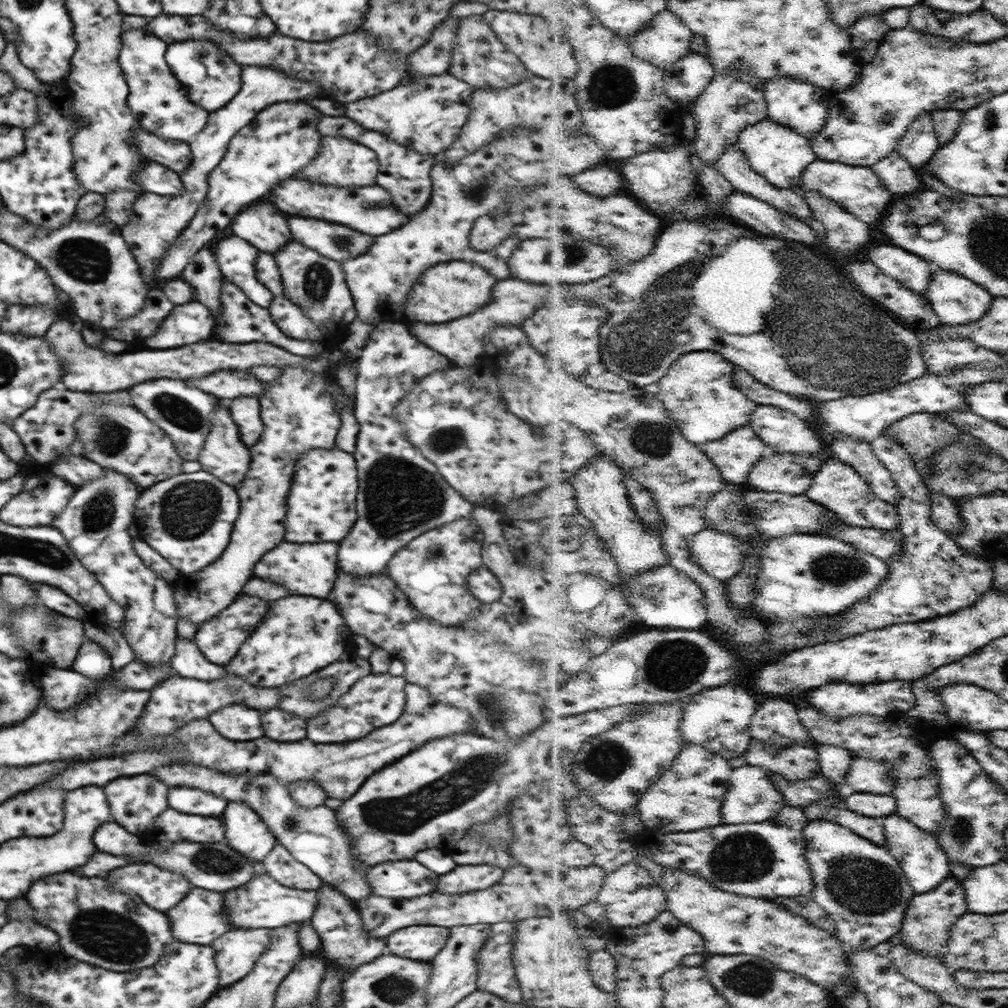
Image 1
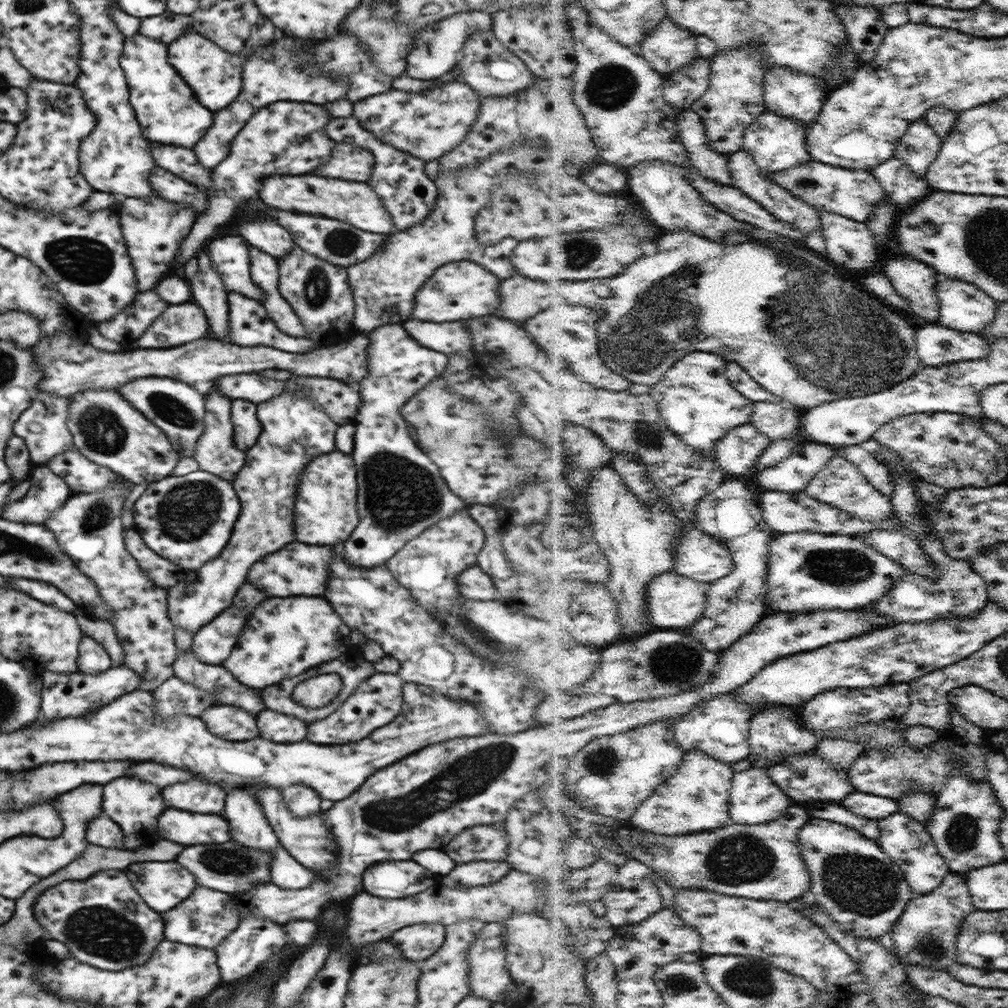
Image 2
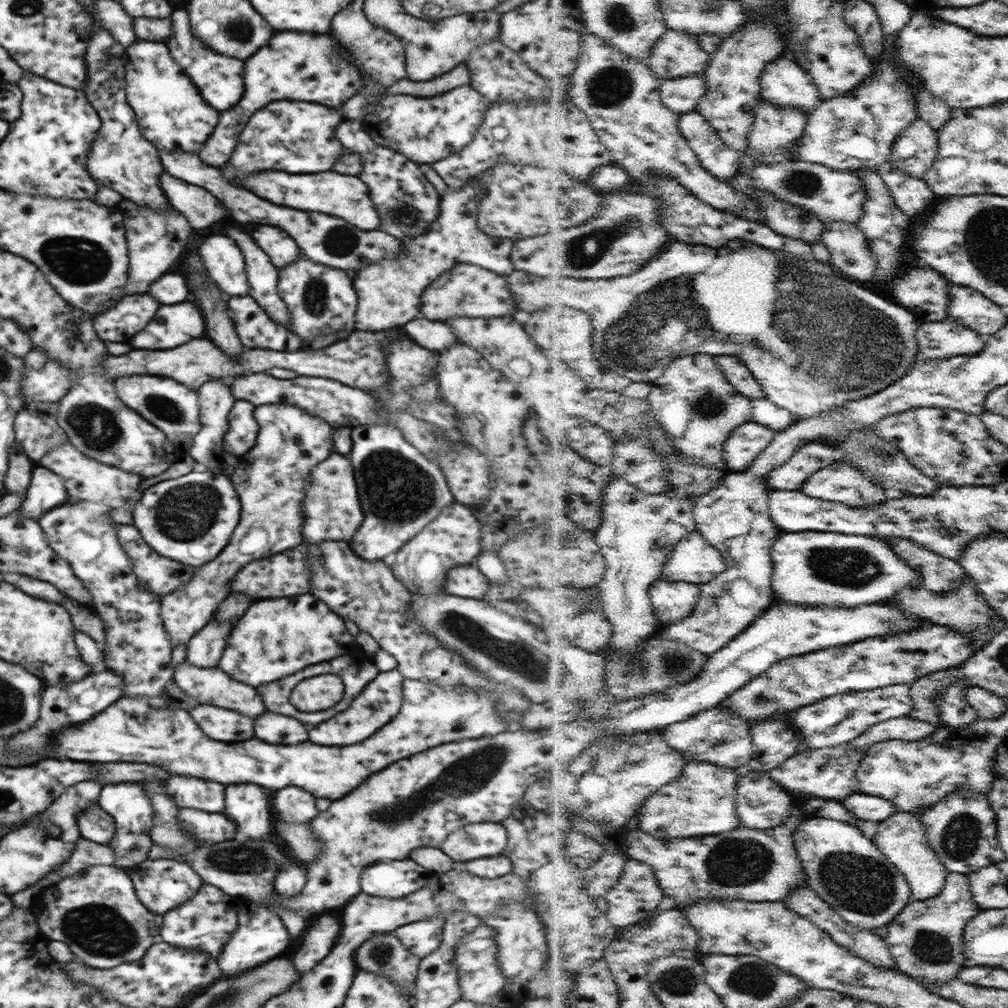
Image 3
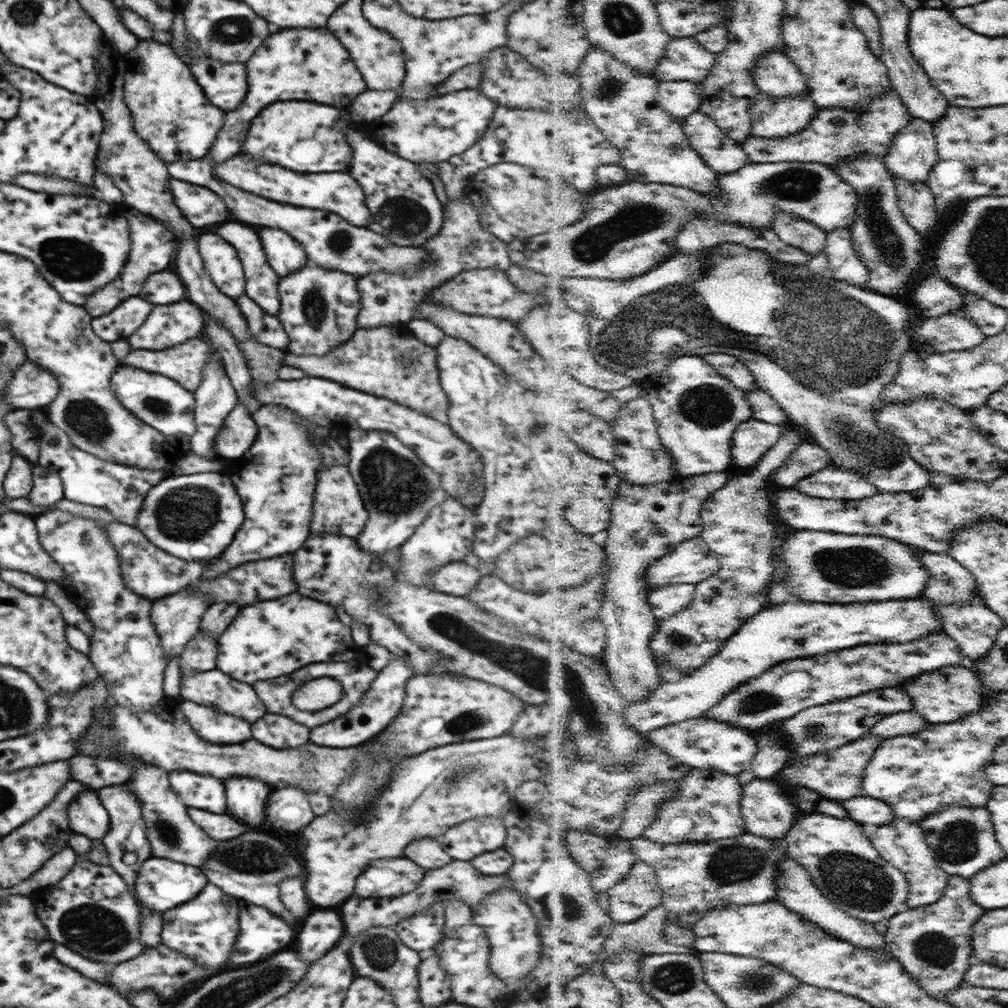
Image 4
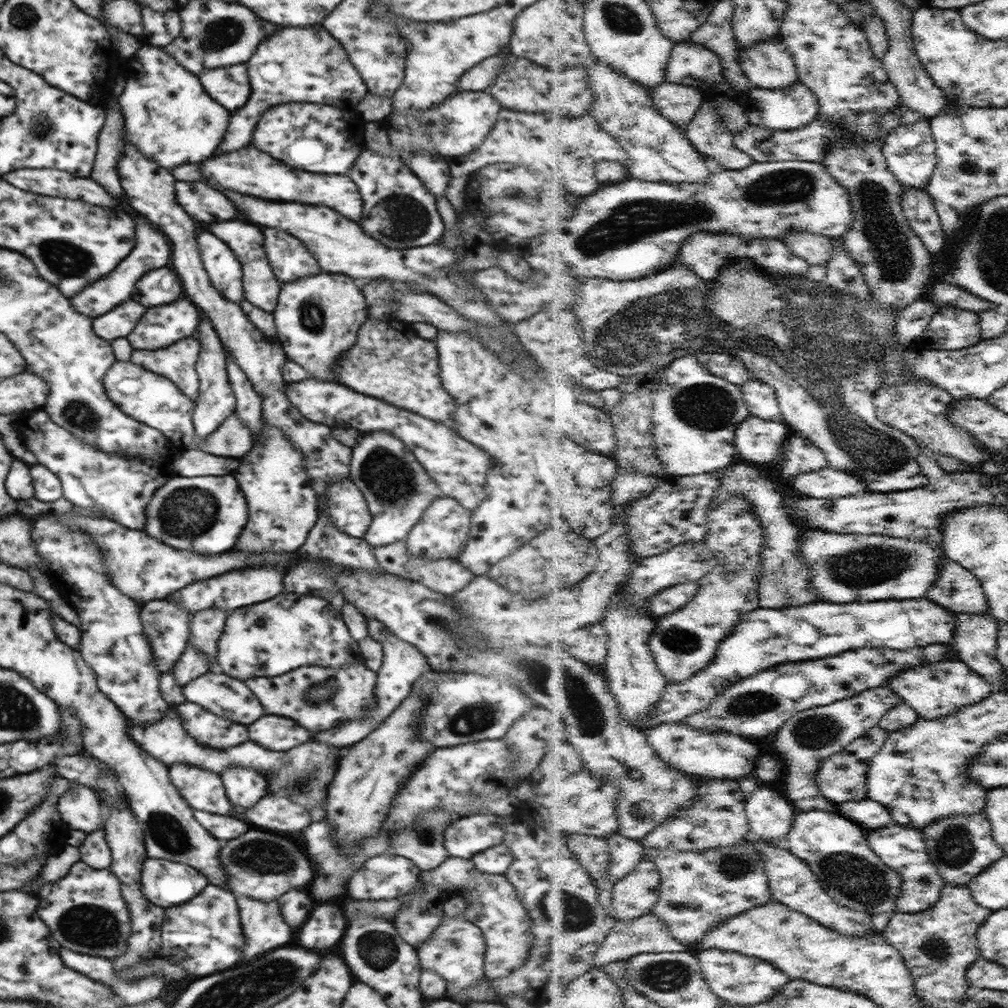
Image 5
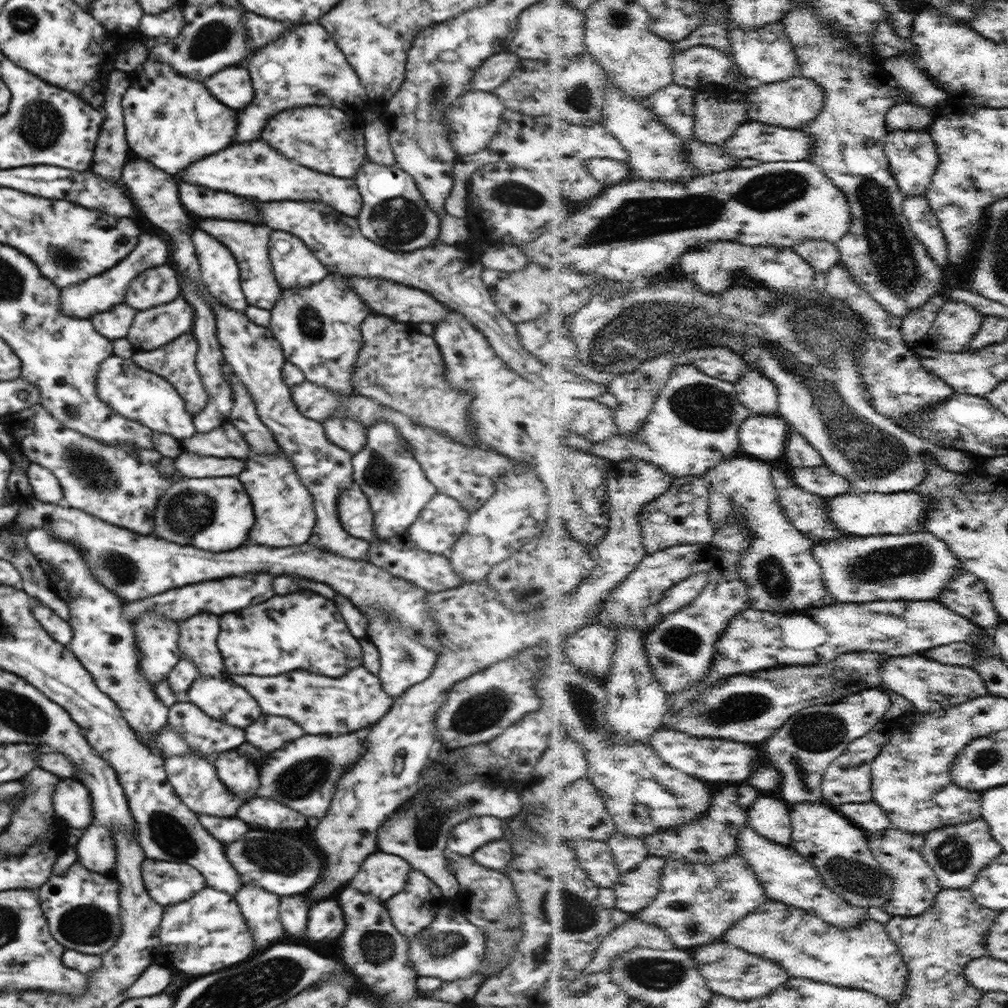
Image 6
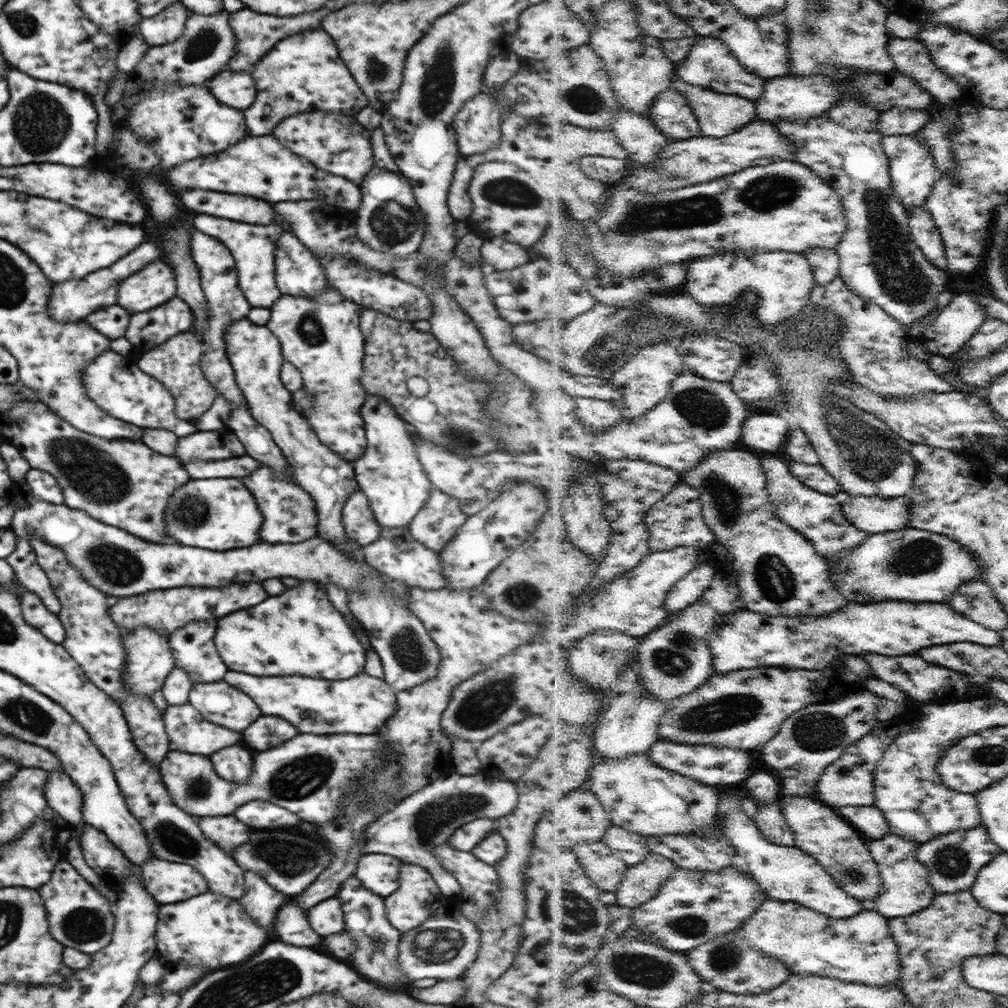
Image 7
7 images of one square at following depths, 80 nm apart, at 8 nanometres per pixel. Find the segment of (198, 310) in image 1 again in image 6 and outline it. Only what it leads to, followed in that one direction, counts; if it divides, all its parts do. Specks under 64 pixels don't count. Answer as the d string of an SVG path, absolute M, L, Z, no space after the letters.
M178 296L174 302L168 302L166 306L156 306L156 308L138 312L128 336L125 337L134 346L134 352L154 350L183 334L190 333L194 321L192 305Z

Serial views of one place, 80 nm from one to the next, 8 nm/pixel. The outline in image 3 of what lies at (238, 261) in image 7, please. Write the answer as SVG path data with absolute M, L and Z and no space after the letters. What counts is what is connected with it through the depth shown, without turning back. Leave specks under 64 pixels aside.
M228 228L226 234L236 240L238 248L240 248L245 256L246 275L248 285L250 285L249 295L266 311L266 314L271 319L274 319L280 325L284 325L286 329L291 330L289 328L289 311L286 308L286 303L280 298L277 289L279 269L272 264L270 257L250 238L250 234L246 234L244 230Z

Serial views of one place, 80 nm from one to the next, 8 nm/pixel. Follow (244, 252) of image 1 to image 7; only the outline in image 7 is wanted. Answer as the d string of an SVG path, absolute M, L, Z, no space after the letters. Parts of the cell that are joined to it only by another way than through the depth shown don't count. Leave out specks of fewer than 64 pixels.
M194 232L191 240L191 257L199 270L201 289L207 302L207 319L205 322L205 336L202 342L204 346L203 355L199 362L205 379L221 394L234 409L245 402L245 396L235 381L235 374L227 357L225 330L235 320L247 318L251 309L251 304L246 300L238 285L238 272L235 267L234 257L230 250L226 248L216 238Z

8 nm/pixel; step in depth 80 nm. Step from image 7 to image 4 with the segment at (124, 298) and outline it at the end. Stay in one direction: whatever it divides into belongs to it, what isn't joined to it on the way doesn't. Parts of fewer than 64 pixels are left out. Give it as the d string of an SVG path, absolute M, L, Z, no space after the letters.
M158 272L146 278L138 296L152 304L170 304L170 302L180 302L186 296L184 288L186 286L176 274Z

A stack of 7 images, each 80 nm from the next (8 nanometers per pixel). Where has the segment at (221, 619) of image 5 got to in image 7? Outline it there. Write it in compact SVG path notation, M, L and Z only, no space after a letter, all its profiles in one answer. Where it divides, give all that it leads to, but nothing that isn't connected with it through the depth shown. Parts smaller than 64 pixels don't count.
M192 621L170 635L174 665L188 673L193 685L222 681L228 672L216 651L216 628L214 621Z

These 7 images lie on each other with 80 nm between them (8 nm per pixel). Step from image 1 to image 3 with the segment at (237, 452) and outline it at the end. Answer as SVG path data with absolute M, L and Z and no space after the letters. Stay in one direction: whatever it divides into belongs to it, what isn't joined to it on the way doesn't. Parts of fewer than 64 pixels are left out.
M213 378L207 380L198 387L200 423L202 424L197 435L193 436L193 443L188 449L188 454L203 469L210 470L214 474L226 474L229 477L238 464L239 456L225 449L223 436L228 430L229 412L232 410L237 398L231 393L230 387L221 379Z

